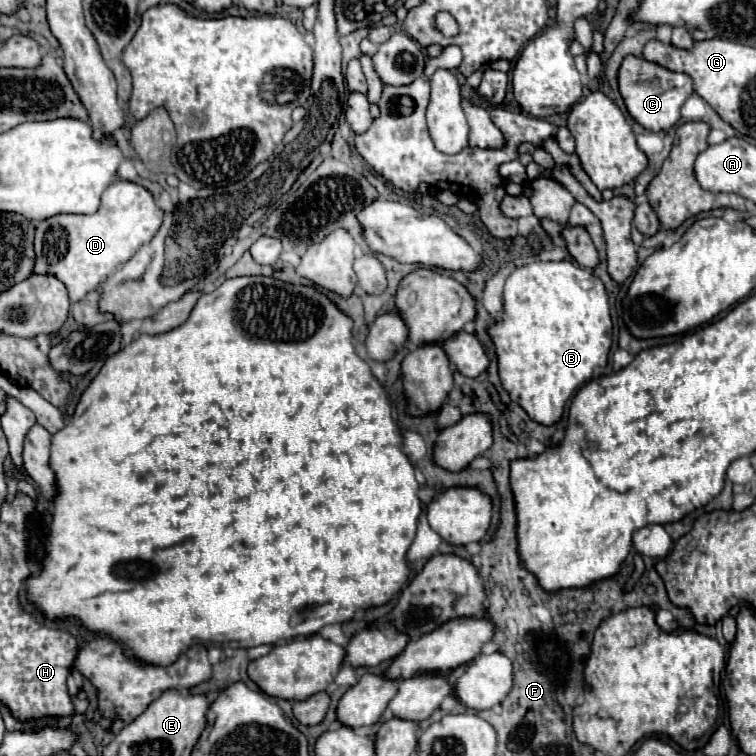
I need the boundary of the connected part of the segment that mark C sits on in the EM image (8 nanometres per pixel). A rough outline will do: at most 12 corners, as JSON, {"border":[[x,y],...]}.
{"border":[[626,56],[618,88],[646,130],[670,130],[694,92],[688,74]]}

